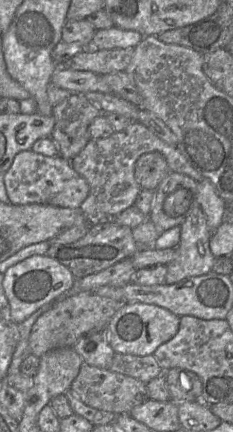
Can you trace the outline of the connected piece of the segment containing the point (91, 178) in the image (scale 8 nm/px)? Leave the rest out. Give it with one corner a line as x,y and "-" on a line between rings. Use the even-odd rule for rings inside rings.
132,122
124,131
114,132
107,138
90,139
70,161
74,170
90,187
89,195
80,205
90,225
113,222
115,216
134,205
141,191
134,177
136,161
143,154
152,152
159,152
164,156
170,172
184,174
198,182
205,179
188,163
176,146
165,143
141,123

